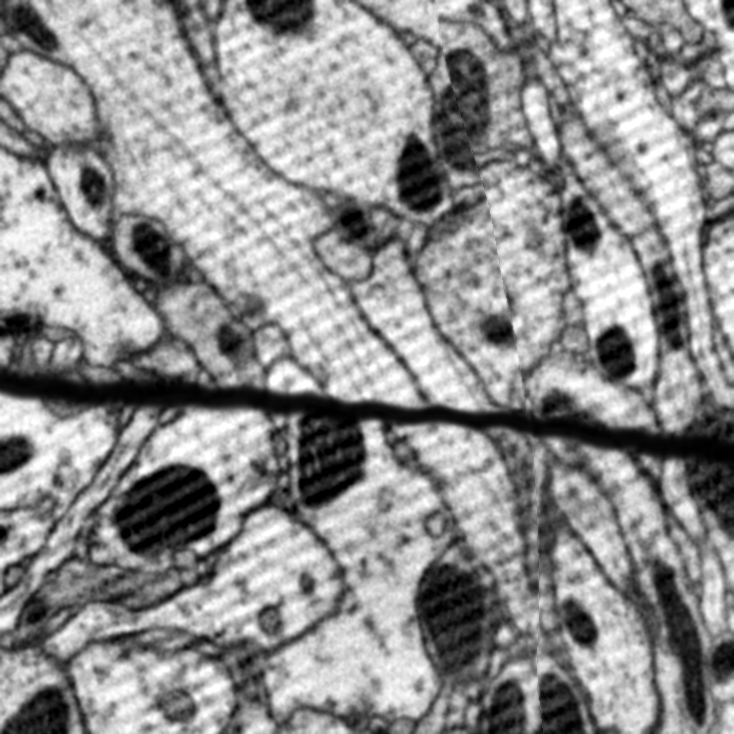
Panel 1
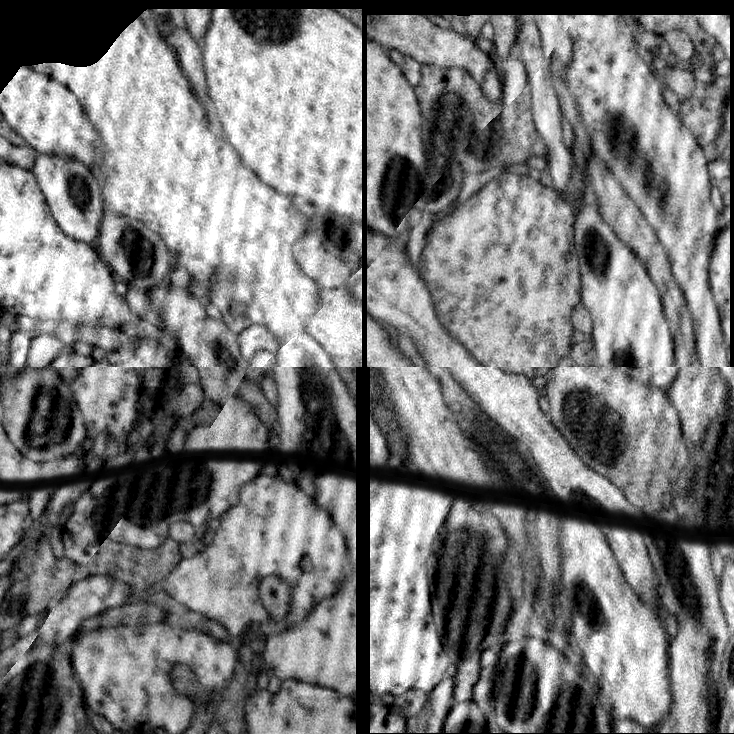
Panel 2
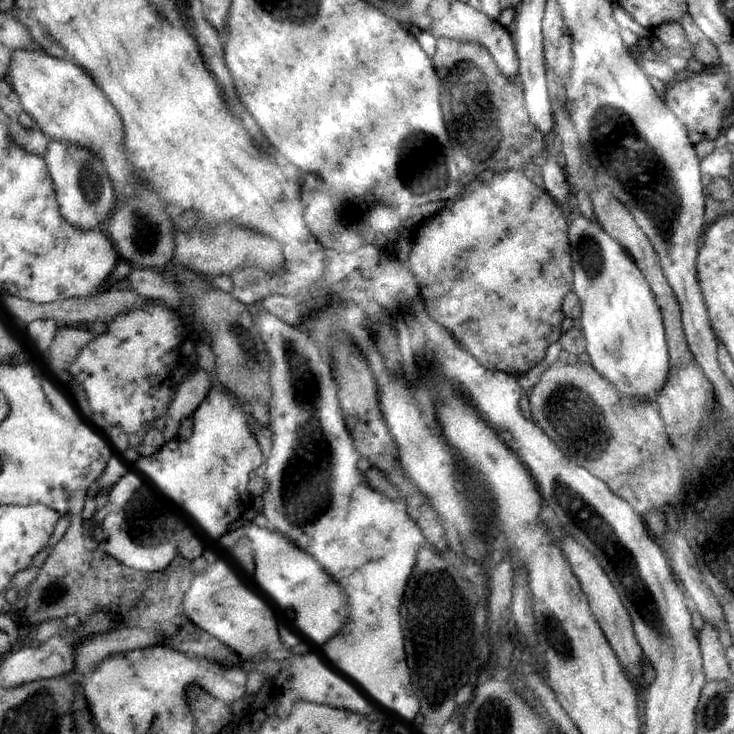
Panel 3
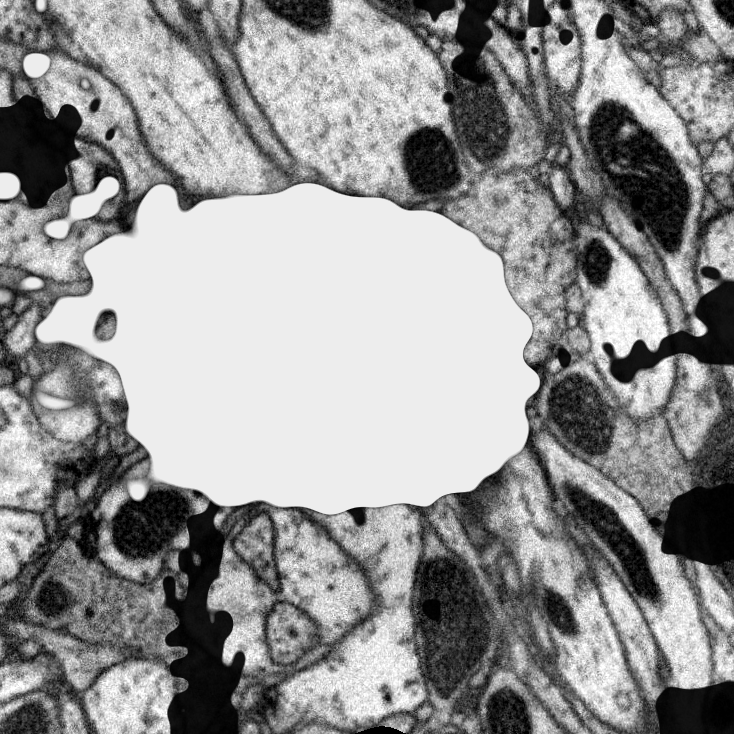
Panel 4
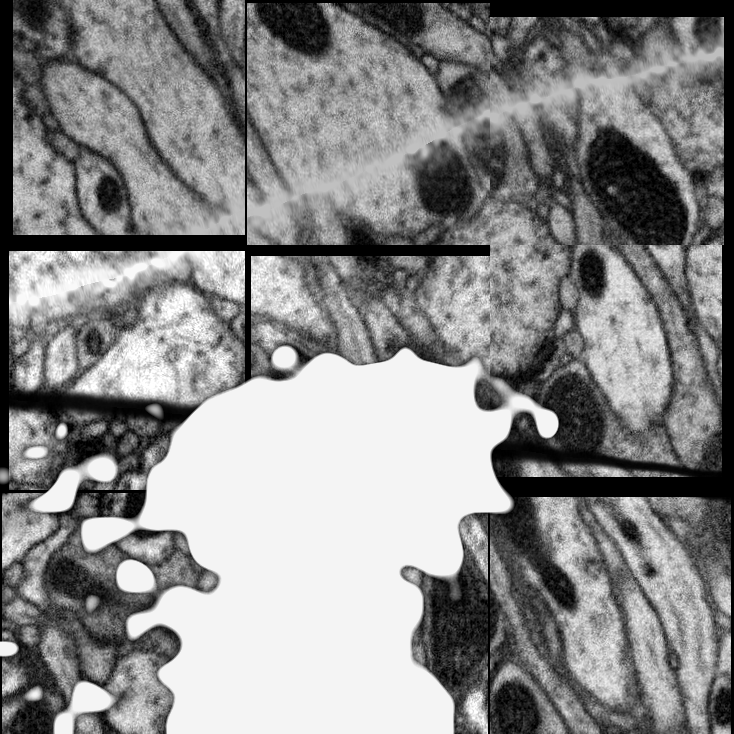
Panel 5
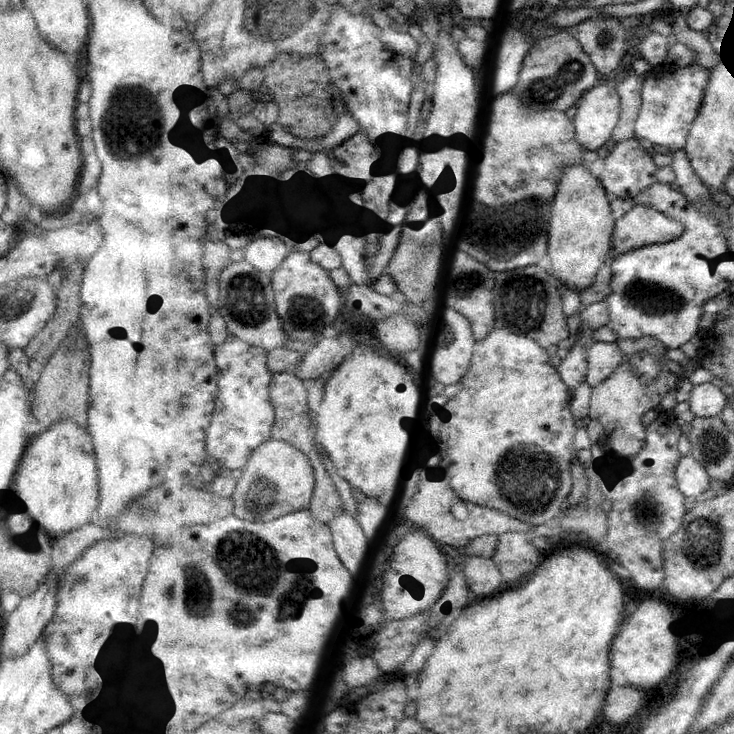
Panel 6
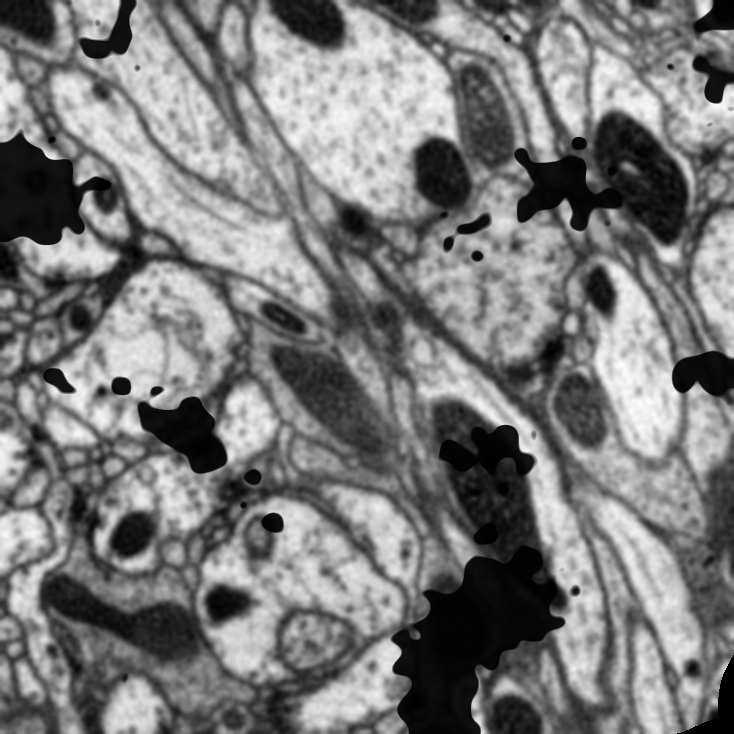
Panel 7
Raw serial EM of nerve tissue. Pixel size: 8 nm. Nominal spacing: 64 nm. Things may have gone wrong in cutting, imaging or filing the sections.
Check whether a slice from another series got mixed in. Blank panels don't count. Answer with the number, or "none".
6

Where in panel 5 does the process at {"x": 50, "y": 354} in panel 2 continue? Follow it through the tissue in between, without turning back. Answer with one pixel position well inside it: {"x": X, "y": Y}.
{"x": 62, "y": 364}

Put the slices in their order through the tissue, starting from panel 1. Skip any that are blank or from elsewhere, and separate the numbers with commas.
1, 2, 3, 4, 5, 7

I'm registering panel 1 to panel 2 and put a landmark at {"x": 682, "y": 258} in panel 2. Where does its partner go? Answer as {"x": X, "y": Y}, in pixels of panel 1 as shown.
{"x": 673, "y": 248}

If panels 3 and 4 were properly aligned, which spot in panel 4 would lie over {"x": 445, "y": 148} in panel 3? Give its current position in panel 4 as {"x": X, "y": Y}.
{"x": 449, "y": 144}

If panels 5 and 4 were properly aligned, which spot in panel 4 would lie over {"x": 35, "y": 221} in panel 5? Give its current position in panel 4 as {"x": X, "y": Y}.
{"x": 31, "y": 214}

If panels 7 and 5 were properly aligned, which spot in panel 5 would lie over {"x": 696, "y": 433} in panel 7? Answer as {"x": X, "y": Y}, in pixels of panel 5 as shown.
{"x": 690, "y": 429}

